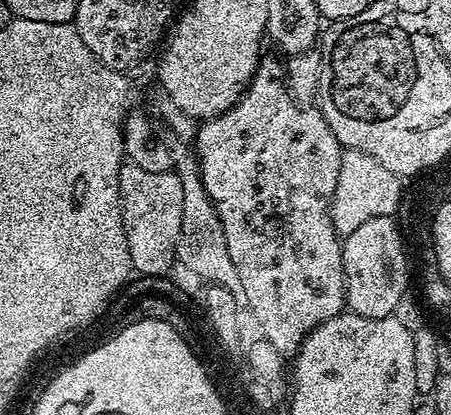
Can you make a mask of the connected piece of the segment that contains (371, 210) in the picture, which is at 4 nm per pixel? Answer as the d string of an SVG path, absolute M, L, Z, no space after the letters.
M358 149L348 150L341 159L341 174L333 196L333 225L337 228L338 234L344 235L355 231L355 227L367 223L367 219L393 217L396 209L402 208L401 184L402 178L387 171L387 167L379 163L379 159Z

